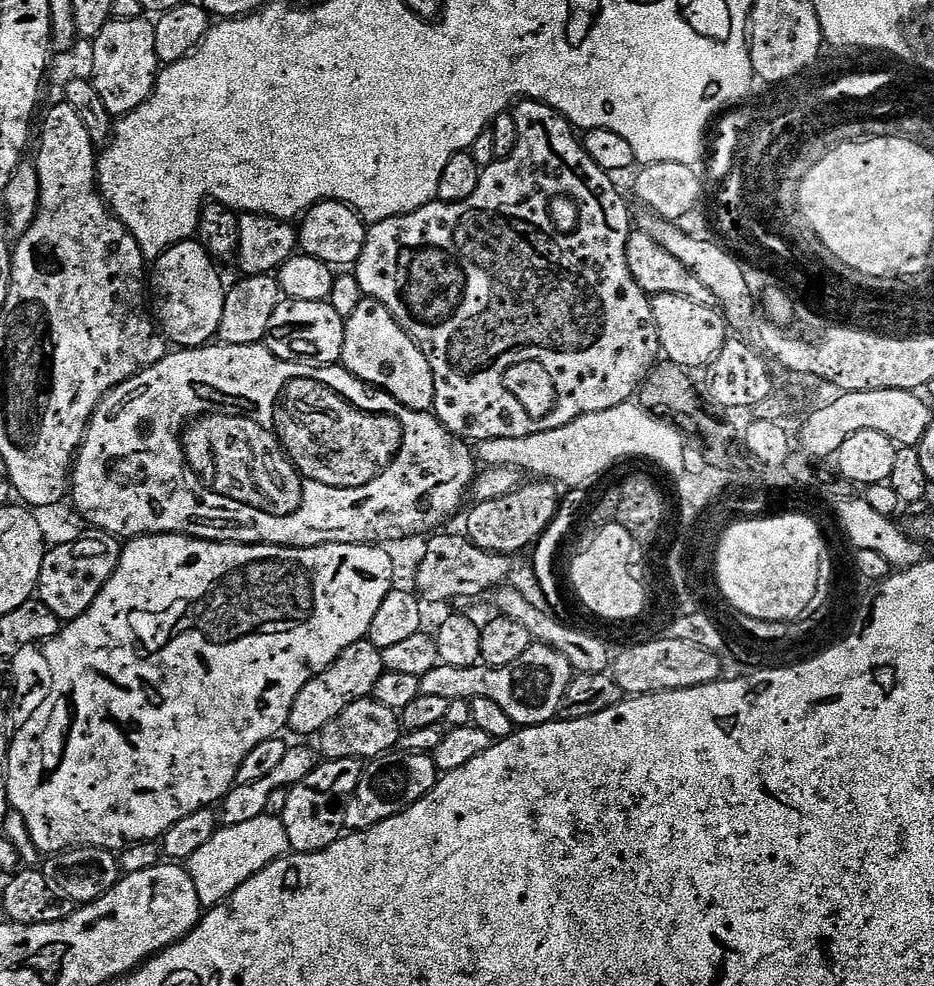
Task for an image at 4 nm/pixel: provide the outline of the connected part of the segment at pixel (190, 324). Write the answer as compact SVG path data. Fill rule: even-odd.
M196 238L170 246L151 265L150 308L159 331L177 349L203 348L219 333L226 284L220 281L216 266L217 261Z

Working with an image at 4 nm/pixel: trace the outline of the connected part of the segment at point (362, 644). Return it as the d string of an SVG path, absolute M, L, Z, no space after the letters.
M367 638L354 642L332 663L322 674L318 674L294 698L292 709L288 715L288 728L296 731L300 736L315 737L327 726L346 706L359 700L371 697L374 686L384 670L382 651L376 648Z

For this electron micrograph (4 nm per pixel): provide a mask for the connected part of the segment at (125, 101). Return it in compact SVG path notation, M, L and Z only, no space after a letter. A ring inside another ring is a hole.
M151 19L109 20L106 26L91 41L92 73L90 79L94 90L102 98L106 110L113 118L130 114L142 102L148 100L156 77L162 67L154 50L155 23Z

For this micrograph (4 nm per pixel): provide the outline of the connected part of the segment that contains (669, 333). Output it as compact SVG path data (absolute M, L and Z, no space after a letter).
M662 294L651 301L661 353L671 363L689 370L707 367L728 339L727 321L723 313L713 305L692 302L681 295Z

